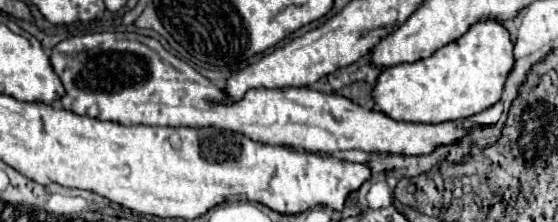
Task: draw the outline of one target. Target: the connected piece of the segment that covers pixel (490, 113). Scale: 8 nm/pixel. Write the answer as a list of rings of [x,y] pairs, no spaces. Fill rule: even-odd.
[[[498,102],[498,104],[486,108],[484,112],[476,114],[476,116],[474,116],[474,124],[476,124],[476,126],[482,126],[482,124],[494,124],[494,122],[498,122],[500,112],[502,112],[502,104]]]

